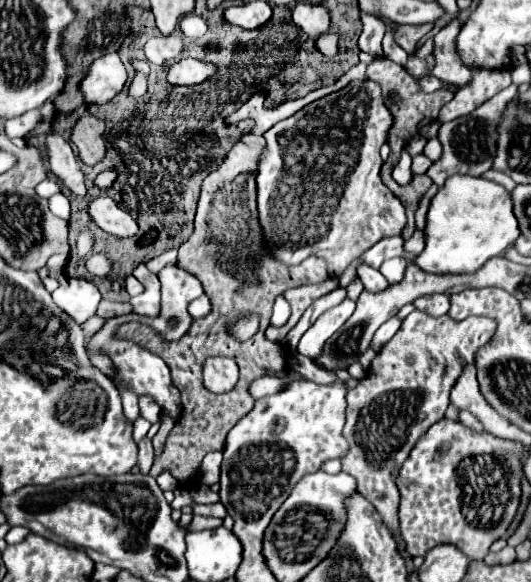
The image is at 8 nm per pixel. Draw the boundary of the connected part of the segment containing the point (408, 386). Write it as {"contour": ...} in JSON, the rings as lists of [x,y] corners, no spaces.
{"contour":[[[415,310],[403,320],[397,334],[373,358],[373,362],[369,366],[369,376],[365,380],[361,380],[359,386],[349,390],[345,396],[347,422],[343,426],[343,436],[349,442],[349,450],[341,458],[343,472],[357,478],[359,494],[365,496],[375,506],[375,510],[381,514],[387,530],[391,532],[391,536],[395,540],[399,536],[397,508],[399,508],[401,494],[395,484],[399,470],[401,470],[403,462],[407,460],[409,452],[413,450],[413,446],[417,444],[417,440],[421,438],[421,434],[425,434],[435,422],[439,422],[443,418],[443,414],[449,406],[449,390],[451,390],[453,382],[457,380],[457,374],[461,374],[461,366],[473,362],[473,354],[493,336],[493,330],[495,330],[495,322],[491,318],[473,316],[473,318],[465,318],[465,320],[457,322],[449,316],[433,318],[425,312]]]}

